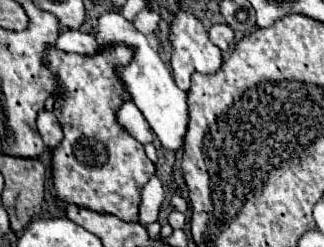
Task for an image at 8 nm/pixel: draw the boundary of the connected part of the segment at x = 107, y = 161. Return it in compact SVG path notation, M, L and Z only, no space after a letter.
M121 45L93 57L61 53L59 49L49 47L45 59L67 93L65 99L55 103L55 117L63 127L63 139L53 149L51 161L55 197L89 211L115 215L127 223L137 221L141 189L155 173L143 145L115 121L117 107L129 97L115 73L115 67L125 65L131 55L133 53Z

